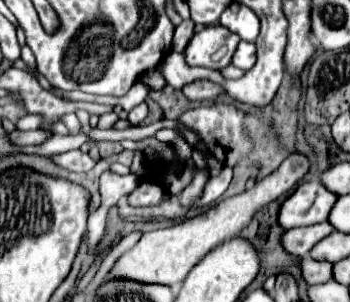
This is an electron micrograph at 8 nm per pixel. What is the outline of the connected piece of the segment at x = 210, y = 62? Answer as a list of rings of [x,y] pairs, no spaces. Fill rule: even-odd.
[[[206,26],[202,32],[194,34],[188,48],[184,50],[186,62],[190,66],[204,66],[204,68],[218,70],[218,68],[230,64],[232,54],[236,50],[236,44],[239,44],[240,41],[240,37],[230,32],[228,28]],[[224,46],[226,46],[226,54],[218,58],[216,52]]]

